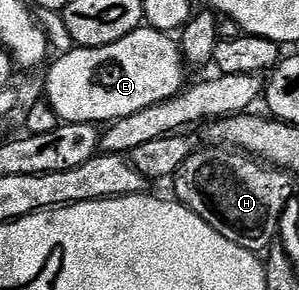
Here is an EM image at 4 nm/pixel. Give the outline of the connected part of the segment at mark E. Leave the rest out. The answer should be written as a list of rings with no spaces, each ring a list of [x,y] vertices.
[[[148,26],[139,27],[127,34],[127,38],[119,38],[119,42],[107,46],[74,46],[56,59],[44,73],[44,99],[53,113],[67,124],[105,126],[119,118],[127,118],[127,114],[169,100],[187,84],[187,64],[182,59],[178,41],[170,33]]]

